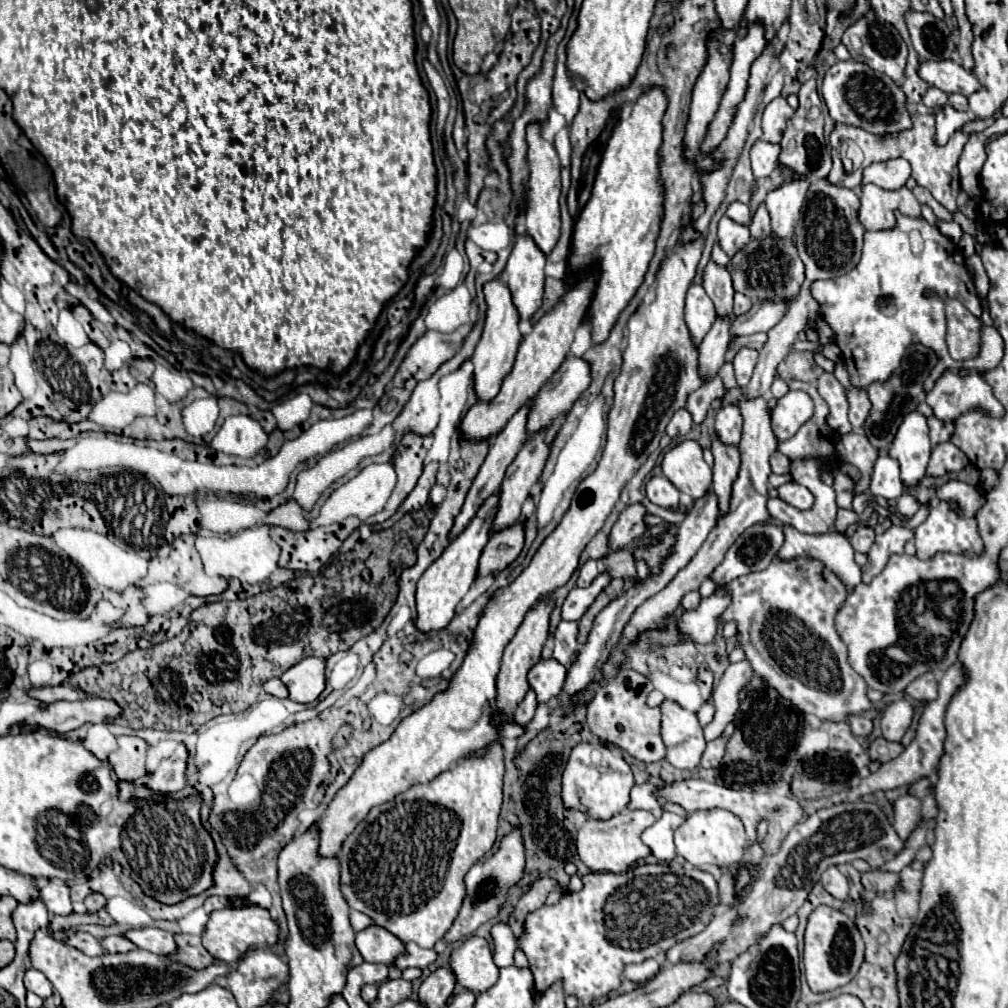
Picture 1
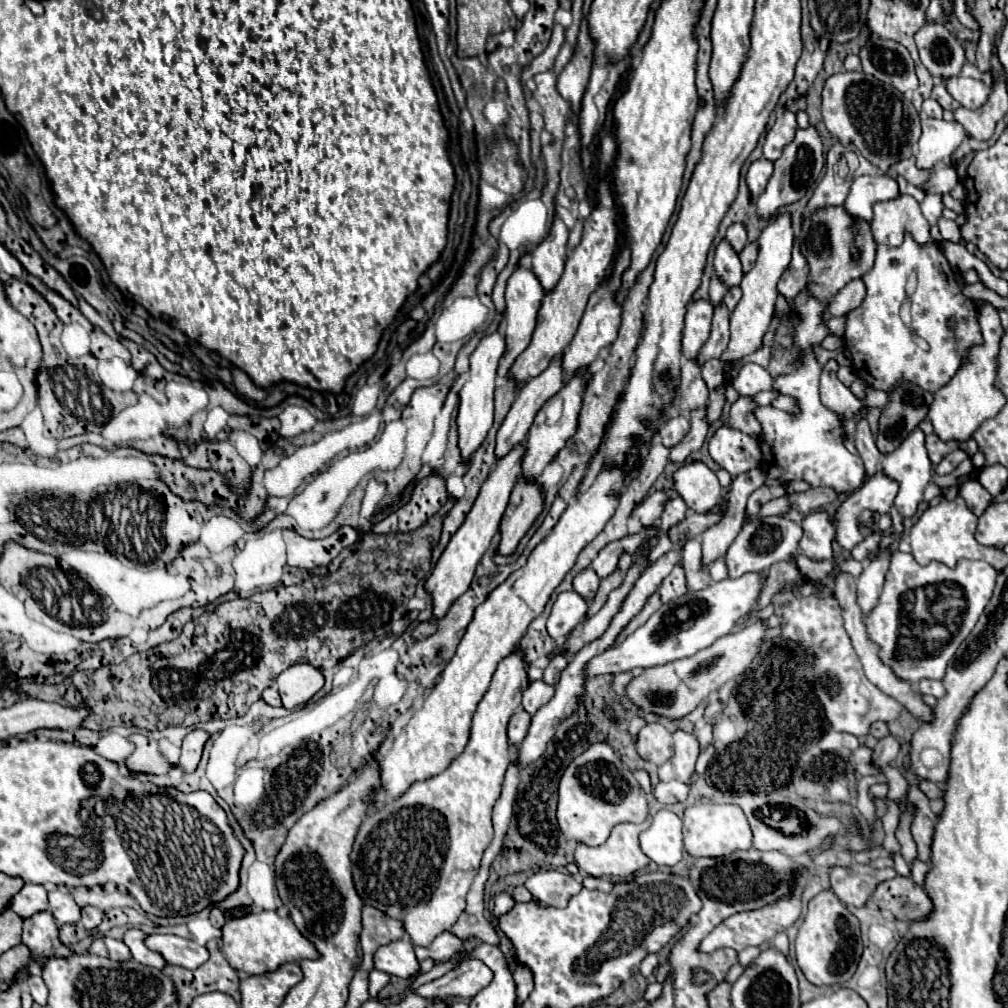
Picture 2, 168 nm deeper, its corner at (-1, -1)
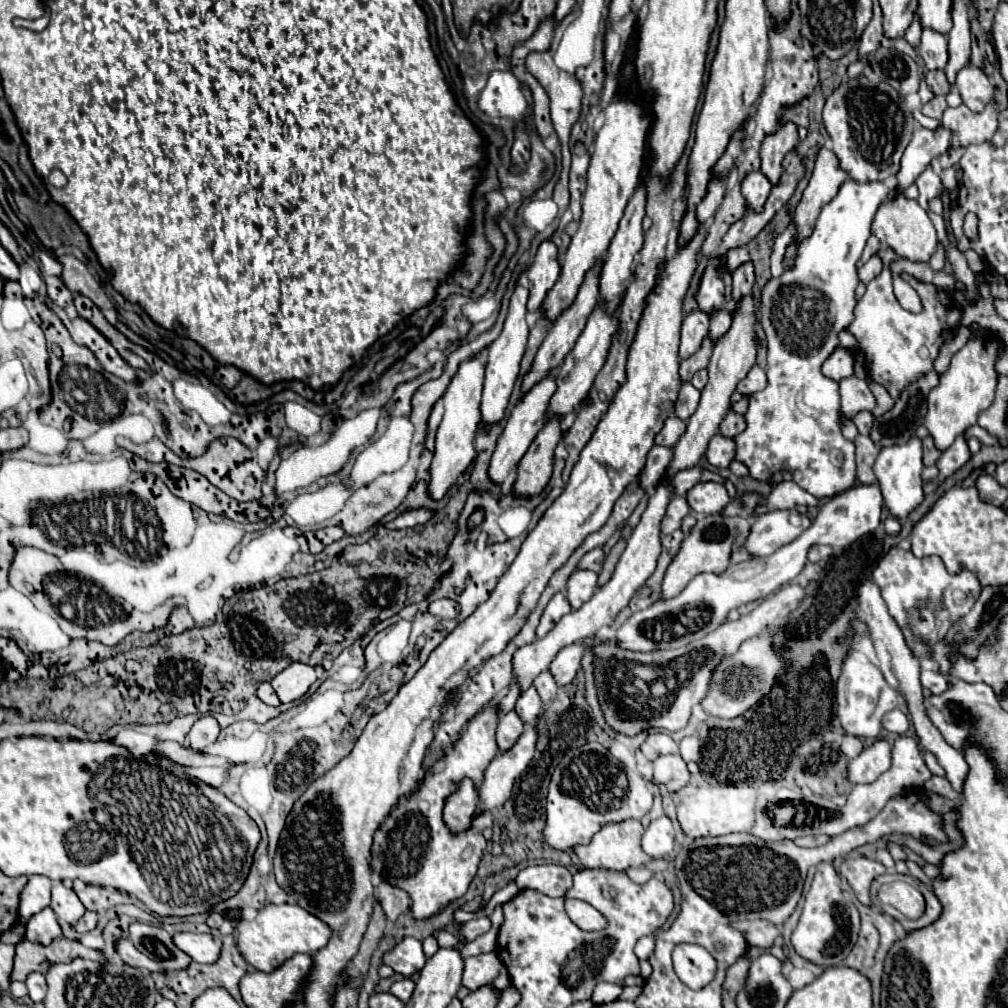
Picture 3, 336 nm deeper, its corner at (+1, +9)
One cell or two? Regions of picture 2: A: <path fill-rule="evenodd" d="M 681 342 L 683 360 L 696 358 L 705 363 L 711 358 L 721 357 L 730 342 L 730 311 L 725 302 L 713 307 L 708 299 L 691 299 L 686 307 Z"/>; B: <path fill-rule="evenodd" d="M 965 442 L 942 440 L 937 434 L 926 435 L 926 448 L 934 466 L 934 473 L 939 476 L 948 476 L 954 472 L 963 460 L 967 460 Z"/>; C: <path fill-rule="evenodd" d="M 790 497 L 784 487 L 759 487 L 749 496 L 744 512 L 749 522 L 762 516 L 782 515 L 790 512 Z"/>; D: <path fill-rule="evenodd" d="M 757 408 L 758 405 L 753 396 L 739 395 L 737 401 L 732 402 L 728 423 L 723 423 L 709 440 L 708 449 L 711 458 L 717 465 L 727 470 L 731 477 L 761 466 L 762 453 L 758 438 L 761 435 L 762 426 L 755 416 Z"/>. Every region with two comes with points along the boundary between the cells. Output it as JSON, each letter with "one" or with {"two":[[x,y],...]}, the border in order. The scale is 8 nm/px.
{"A":{"two":[[714,307],[709,334],[696,357]]},"B":{"two":[[963,449],[960,446],[950,451],[934,467]]},"C":{"two":[[786,494],[767,501],[760,508],[758,516]]},"D":{"two":[[727,423],[742,431],[757,439]]}}

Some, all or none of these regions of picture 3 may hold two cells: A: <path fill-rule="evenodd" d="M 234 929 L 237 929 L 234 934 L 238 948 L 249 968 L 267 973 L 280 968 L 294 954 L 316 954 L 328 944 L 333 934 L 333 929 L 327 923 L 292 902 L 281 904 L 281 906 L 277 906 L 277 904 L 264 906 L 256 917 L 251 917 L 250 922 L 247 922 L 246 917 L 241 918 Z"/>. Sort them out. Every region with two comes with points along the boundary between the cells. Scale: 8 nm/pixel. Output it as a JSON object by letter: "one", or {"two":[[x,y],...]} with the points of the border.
{"A":"one"}

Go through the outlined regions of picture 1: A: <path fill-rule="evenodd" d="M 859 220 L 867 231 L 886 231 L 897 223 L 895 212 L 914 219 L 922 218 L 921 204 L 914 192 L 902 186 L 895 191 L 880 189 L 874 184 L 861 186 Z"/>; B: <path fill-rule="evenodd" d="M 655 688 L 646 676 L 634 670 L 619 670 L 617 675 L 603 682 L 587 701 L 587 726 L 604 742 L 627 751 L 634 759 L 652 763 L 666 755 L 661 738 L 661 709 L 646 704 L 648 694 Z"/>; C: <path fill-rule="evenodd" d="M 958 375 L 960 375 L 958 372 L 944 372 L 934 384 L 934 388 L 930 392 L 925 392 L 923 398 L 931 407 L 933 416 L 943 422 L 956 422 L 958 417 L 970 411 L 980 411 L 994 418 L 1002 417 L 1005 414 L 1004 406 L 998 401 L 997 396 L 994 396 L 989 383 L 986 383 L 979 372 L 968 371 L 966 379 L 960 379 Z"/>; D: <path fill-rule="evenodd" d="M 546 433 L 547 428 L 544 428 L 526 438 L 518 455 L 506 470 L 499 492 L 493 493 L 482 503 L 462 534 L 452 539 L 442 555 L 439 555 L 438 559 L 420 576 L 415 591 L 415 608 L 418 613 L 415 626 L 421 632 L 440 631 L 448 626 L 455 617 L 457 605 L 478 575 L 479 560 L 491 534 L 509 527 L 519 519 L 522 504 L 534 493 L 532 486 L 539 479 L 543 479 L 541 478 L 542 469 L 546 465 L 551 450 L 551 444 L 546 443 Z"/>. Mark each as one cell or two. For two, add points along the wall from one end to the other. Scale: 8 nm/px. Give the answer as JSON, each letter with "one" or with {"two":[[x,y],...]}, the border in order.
{"A":"one","B":"one","C":"one","D":{"two":[[499,492],[498,509],[492,521],[493,531]]}}

